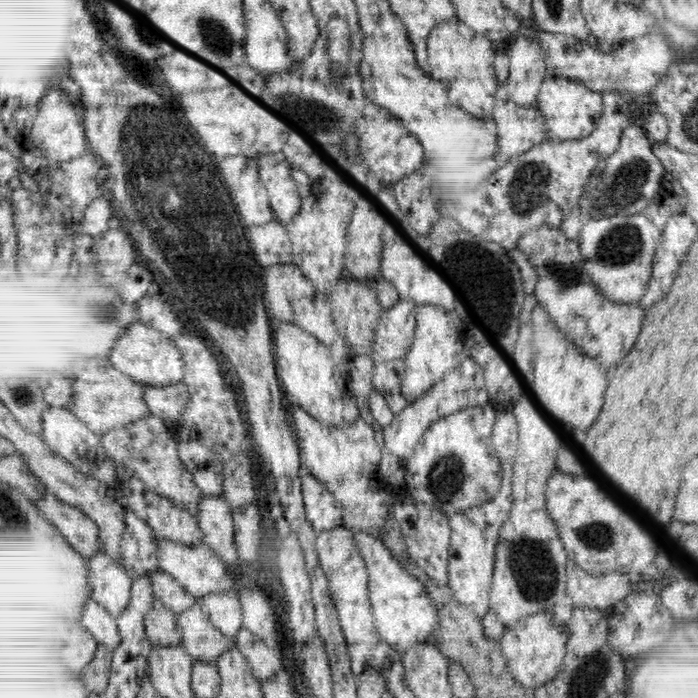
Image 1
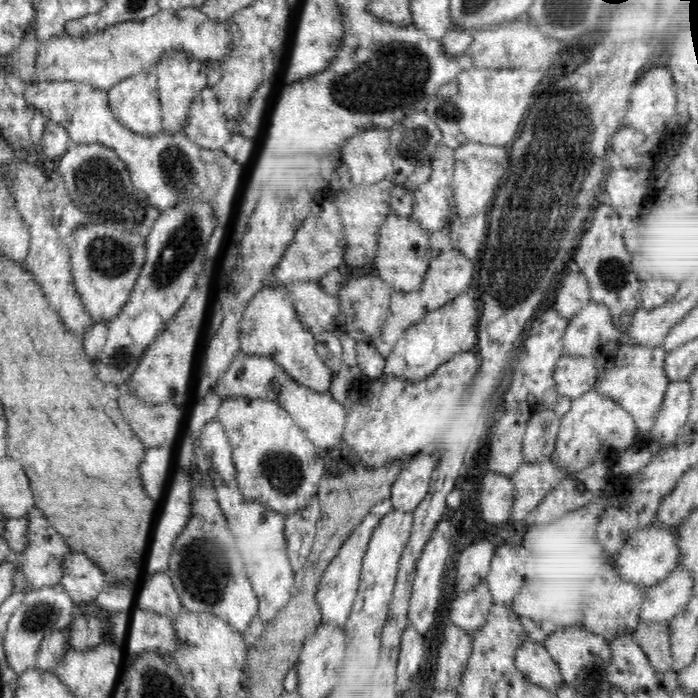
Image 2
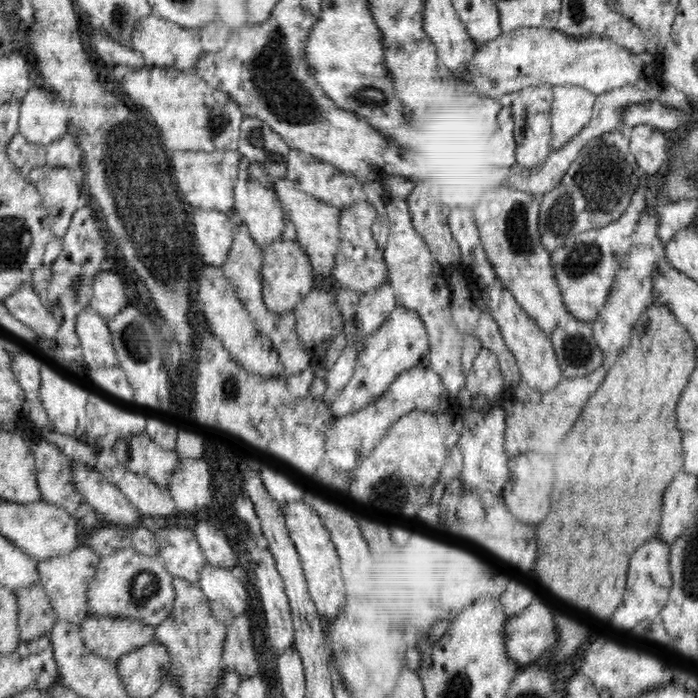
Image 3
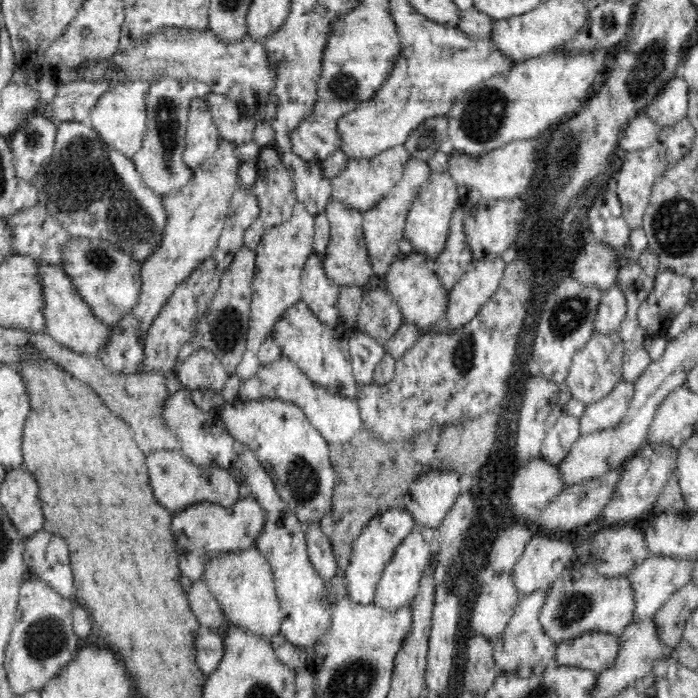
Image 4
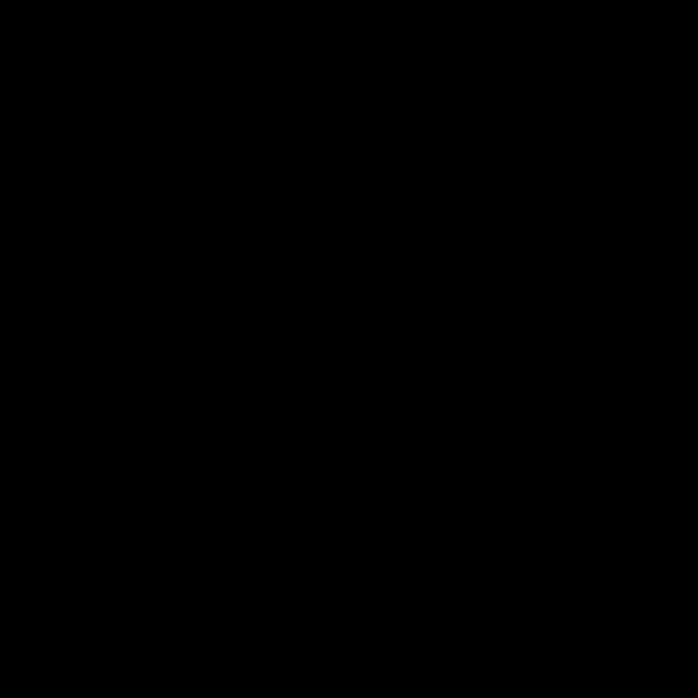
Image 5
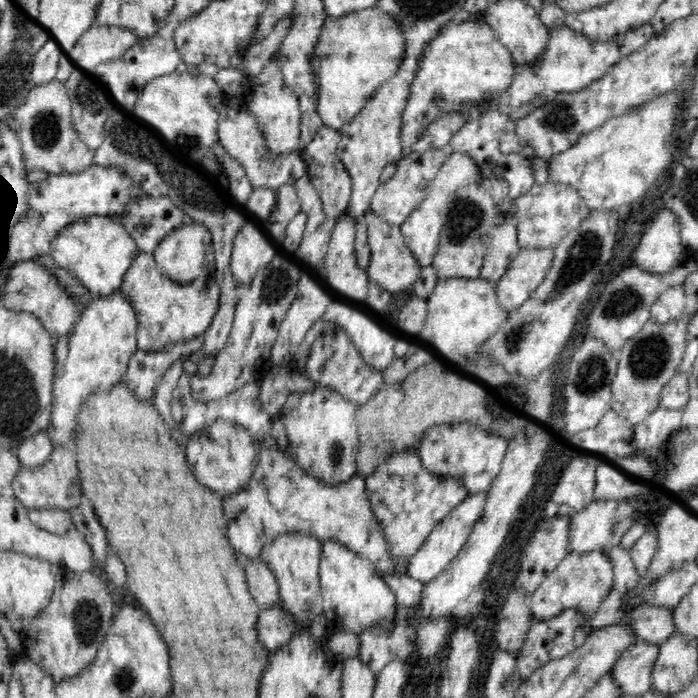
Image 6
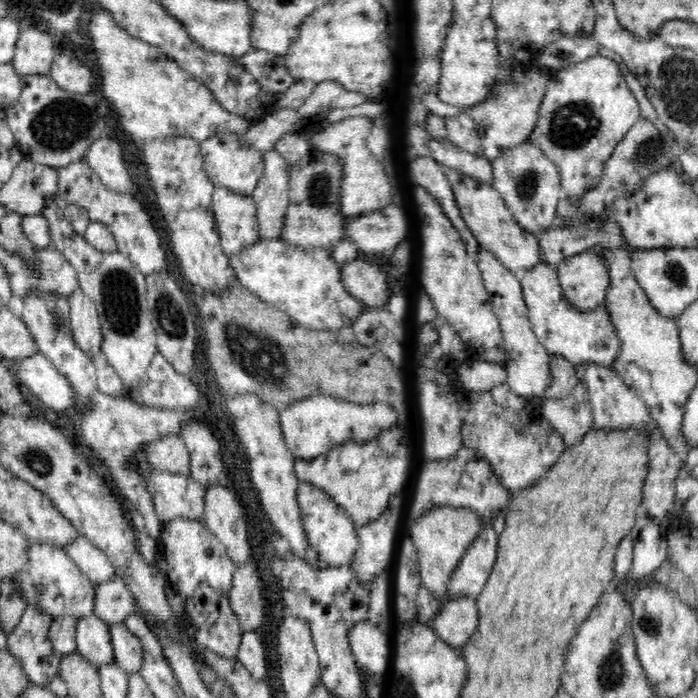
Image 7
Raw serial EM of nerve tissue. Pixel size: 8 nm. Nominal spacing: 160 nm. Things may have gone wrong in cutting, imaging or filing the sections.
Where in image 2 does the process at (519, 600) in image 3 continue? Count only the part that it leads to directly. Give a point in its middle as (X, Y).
(158, 598)

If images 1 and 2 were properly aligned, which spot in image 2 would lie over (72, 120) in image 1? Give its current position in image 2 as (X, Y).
(635, 96)

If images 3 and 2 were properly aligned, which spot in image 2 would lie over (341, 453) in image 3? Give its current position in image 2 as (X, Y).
(332, 430)

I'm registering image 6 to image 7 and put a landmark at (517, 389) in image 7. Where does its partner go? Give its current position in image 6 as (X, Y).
(238, 400)

